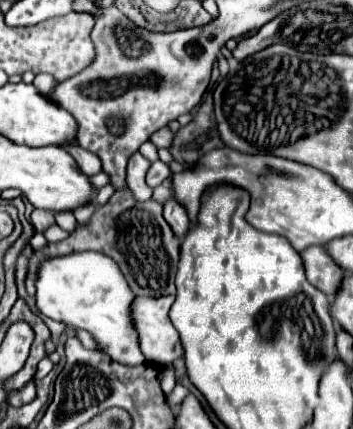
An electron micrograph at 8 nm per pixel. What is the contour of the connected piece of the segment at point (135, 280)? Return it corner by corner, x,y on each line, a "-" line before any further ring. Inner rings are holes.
121,187
111,195
105,205
101,205
93,213
89,225
79,225
77,231
73,231
65,241
49,243
43,251
35,251
29,263
29,277
35,279
41,263
47,259
79,251
99,251
119,265
137,297
175,295
179,245
181,239
171,231
169,223
163,219
163,207
159,203
155,199
139,203
127,187

